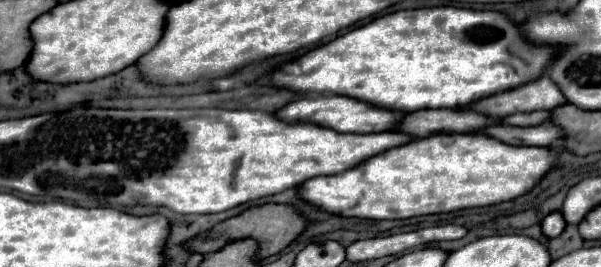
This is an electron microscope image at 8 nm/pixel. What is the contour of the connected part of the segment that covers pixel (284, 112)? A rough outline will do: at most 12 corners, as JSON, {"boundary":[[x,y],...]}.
{"boundary":[[348,96],[300,98],[276,112],[288,124],[384,132],[402,114]]}

